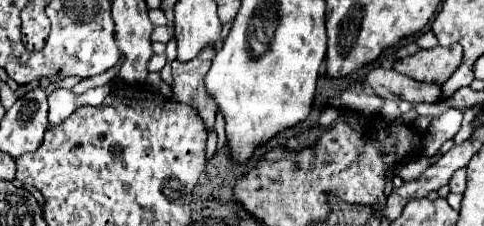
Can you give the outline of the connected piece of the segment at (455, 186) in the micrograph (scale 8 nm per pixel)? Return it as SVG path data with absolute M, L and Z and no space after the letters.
M465 168L457 170L449 182L449 188L451 192L457 192L457 194L463 194L465 192Z

